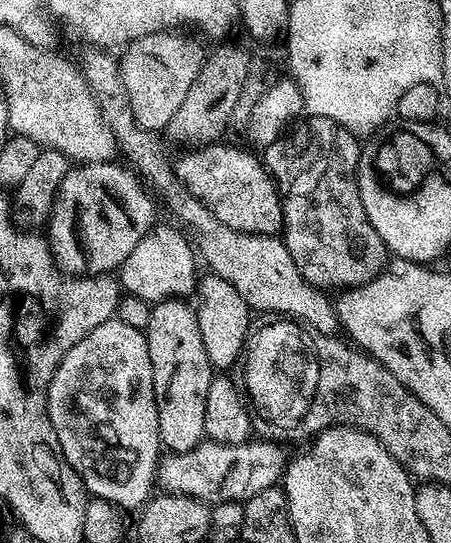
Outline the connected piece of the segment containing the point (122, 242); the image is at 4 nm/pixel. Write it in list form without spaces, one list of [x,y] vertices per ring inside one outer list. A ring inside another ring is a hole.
[[[112,160],[72,165],[65,180],[61,180],[51,208],[50,241],[61,241],[63,234],[71,230],[71,238],[83,249],[83,258],[91,274],[118,271],[129,252],[137,248],[139,239],[145,237],[157,222],[155,206],[138,182],[140,179],[127,166],[128,171],[117,163]],[[127,214],[135,214],[135,222]]]

